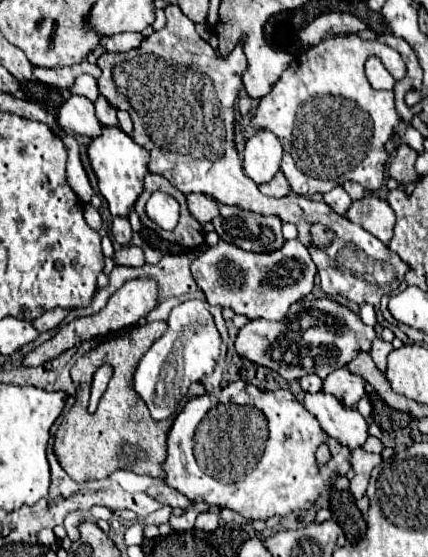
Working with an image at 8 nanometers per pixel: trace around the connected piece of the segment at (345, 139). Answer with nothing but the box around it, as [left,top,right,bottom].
[253,34,407,196]

